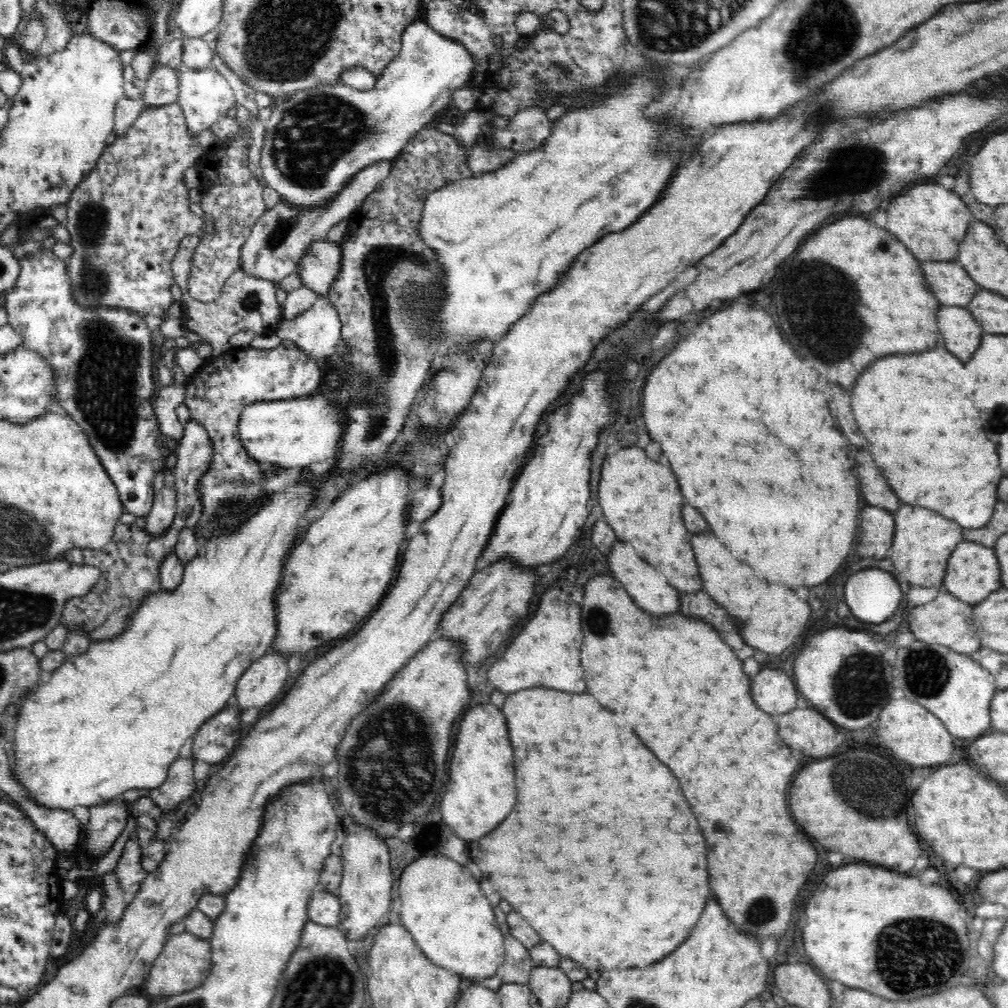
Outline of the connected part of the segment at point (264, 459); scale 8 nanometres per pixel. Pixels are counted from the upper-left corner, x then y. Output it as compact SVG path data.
M314 392L304 397L249 404L241 412L238 433L247 454L265 466L274 469L306 468L314 464L326 466L336 457L336 446L340 443L345 430L342 420L344 420L342 408L336 402L332 402L326 394Z

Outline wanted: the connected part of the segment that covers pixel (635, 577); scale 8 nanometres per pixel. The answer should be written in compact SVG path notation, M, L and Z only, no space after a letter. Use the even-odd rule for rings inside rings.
M616 542L611 546L608 553L608 564L610 565L612 575L616 577L624 588L628 590L628 594L636 600L636 604L640 604L640 608L662 616L662 614L670 614L678 610L678 592L666 582L666 578L662 576L651 564L648 564L630 544L624 542Z

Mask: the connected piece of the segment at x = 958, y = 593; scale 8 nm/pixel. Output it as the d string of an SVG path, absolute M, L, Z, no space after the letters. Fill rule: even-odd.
M960 541L948 557L943 578L946 592L958 600L975 605L984 600L992 592L1003 587L1000 580L1000 565L992 548L972 541Z

